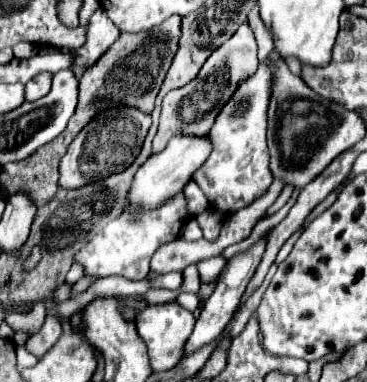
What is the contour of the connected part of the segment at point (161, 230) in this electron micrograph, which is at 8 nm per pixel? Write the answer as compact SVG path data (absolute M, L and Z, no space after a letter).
M183 193L161 205L159 209L151 213L141 213L135 209L128 209L118 217L111 219L105 229L101 229L77 255L75 261L81 263L87 271L87 275L123 275L127 279L145 279L149 273L149 261L153 253L179 237L179 231L187 219L187 209L185 209L185 199Z

